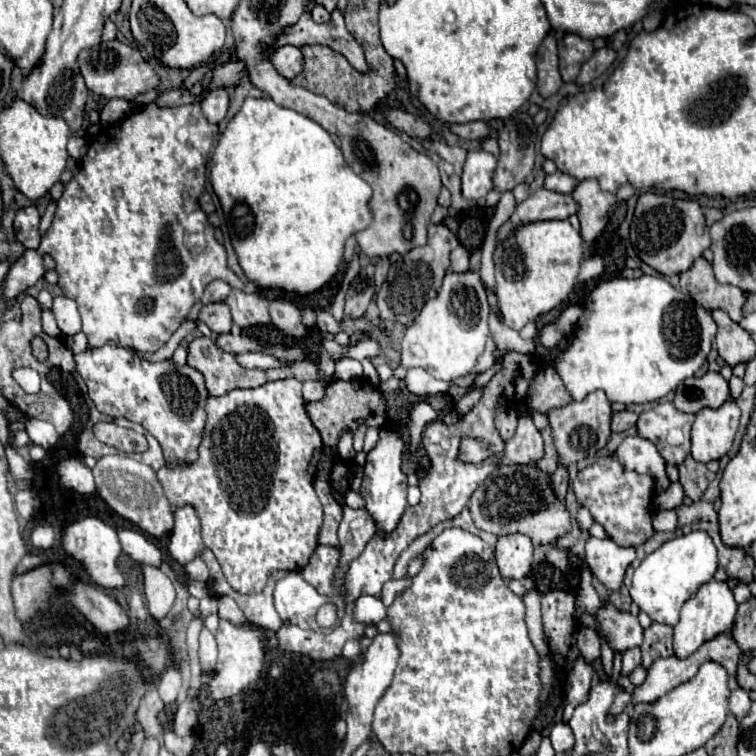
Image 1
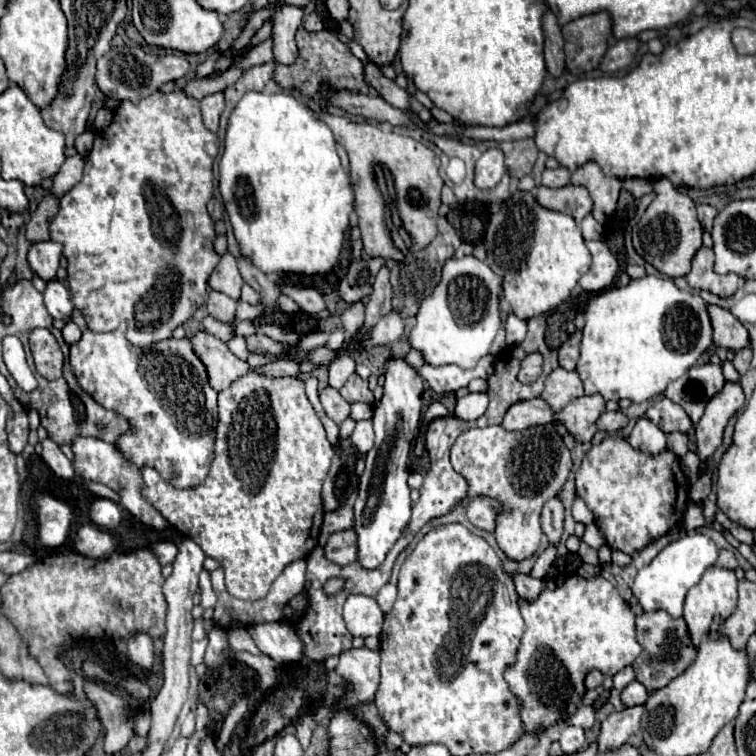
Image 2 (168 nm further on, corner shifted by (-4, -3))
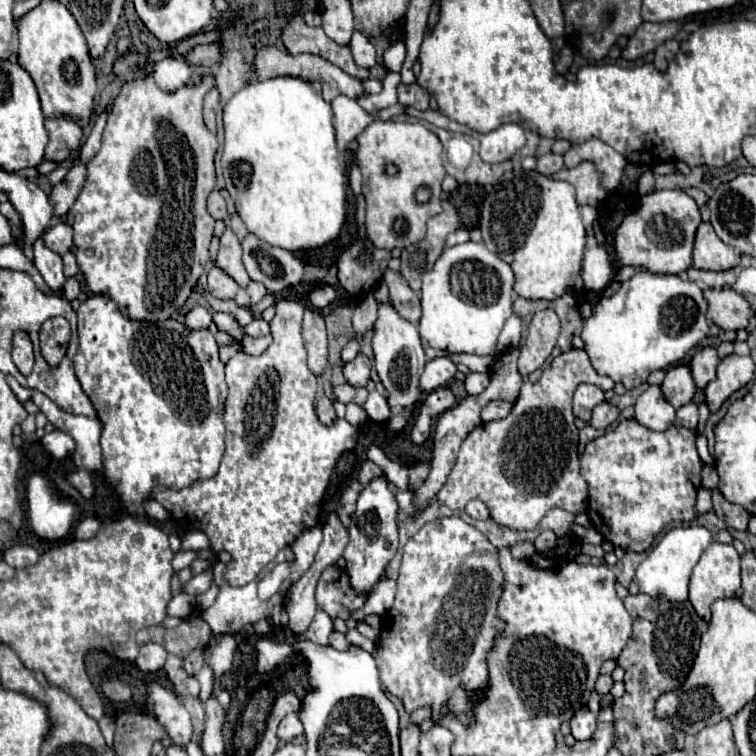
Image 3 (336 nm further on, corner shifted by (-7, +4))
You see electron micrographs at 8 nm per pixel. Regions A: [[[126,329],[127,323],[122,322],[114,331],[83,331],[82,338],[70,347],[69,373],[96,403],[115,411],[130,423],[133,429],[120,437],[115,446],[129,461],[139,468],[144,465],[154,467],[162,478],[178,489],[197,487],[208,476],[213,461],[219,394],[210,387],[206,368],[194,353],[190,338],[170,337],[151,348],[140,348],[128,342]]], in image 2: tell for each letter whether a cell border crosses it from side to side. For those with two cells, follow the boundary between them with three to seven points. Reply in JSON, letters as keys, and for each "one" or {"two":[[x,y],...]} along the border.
{"A":"one"}

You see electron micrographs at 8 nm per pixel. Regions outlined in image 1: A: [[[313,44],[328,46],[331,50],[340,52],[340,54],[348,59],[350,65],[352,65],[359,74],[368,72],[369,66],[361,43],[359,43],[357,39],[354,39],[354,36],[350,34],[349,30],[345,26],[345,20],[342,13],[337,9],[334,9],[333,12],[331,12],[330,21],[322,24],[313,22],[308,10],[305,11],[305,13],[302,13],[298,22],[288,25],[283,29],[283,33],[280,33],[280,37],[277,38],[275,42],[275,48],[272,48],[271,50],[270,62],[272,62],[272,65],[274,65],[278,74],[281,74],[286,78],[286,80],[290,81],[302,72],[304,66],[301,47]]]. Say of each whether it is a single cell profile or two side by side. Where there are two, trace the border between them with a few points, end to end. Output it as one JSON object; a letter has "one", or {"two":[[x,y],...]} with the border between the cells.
{"A":{"two":[[275,47],[290,43],[300,48]]}}

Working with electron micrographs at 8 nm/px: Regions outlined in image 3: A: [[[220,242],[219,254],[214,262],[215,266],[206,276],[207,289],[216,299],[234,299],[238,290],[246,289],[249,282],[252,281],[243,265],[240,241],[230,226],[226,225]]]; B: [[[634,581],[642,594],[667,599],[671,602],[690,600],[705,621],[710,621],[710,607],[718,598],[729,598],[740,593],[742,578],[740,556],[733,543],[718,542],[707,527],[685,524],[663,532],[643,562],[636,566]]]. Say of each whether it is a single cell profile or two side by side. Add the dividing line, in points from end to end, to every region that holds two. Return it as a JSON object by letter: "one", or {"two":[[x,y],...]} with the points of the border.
{"A":{"two":[[215,265],[228,273],[240,287]]},"B":{"two":[[714,537],[702,552],[690,573],[687,584],[688,598]]}}

